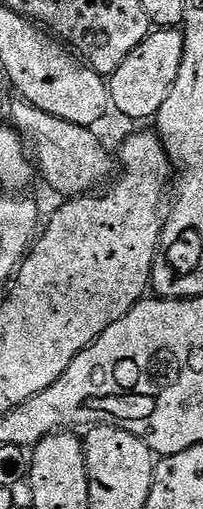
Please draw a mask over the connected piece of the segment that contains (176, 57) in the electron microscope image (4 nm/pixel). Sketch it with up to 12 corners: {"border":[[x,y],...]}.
{"border":[[159,27],[110,74],[114,112],[154,118],[181,71],[183,34]]}

